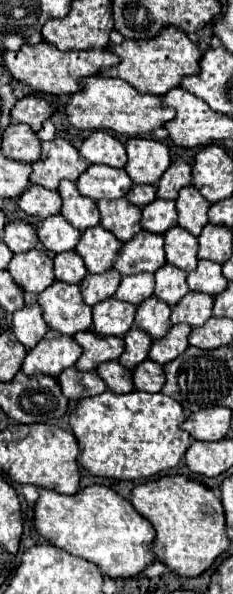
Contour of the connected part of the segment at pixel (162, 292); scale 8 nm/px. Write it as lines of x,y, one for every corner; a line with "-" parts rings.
167,264
165,268
159,268
155,272
155,296
167,302
169,306
175,306
189,292
185,278
187,272
177,270
177,266

